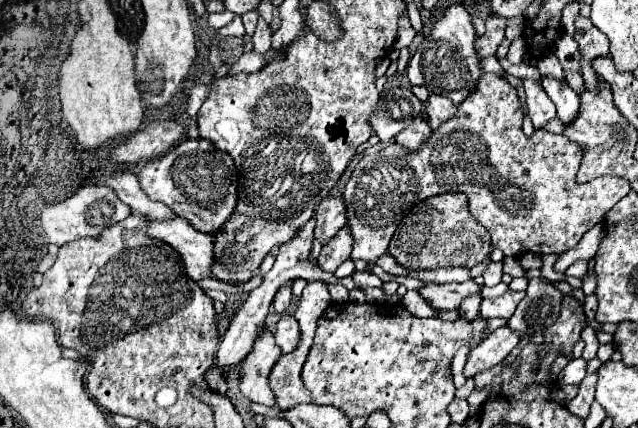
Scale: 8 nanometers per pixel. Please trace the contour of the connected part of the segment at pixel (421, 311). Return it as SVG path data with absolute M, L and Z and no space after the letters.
M407 291L407 295L403 297L403 305L405 305L405 309L411 315L417 315L417 317L439 317L439 313L431 305L427 305L417 291Z

